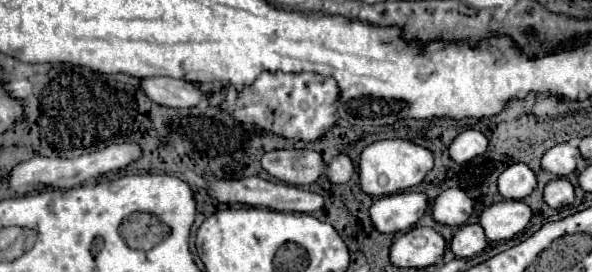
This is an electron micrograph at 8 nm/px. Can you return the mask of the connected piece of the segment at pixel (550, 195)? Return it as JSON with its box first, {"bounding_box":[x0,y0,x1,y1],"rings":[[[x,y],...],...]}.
{"bounding_box":[543,179,575,207],"rings":[[[555,179],[555,181],[549,181],[549,183],[545,185],[543,201],[545,201],[549,207],[563,207],[563,205],[573,203],[573,199],[575,199],[573,185],[571,185],[567,179]]]}

